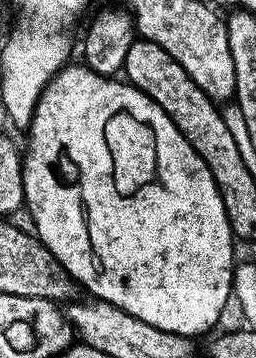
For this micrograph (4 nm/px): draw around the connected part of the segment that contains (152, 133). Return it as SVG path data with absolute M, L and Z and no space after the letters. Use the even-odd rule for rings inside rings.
M84 63L73 64L66 64L65 68L59 70L47 83L47 87L39 95L33 122L27 130L29 150L24 150L21 166L25 209L33 220L35 236L47 246L51 255L55 255L55 259L68 271L74 282L89 292L86 294L127 311L127 315L135 319L143 319L143 323L151 323L151 327L159 327L159 331L197 339L200 333L207 332L220 319L225 304L228 301L230 304L233 291L235 238L233 229L229 226L221 191L205 160L195 151L195 147L191 147L191 143L187 143L187 139L183 139L175 123L171 123L171 119L163 111L163 107L159 107L143 90L136 89L124 80L99 75Z

